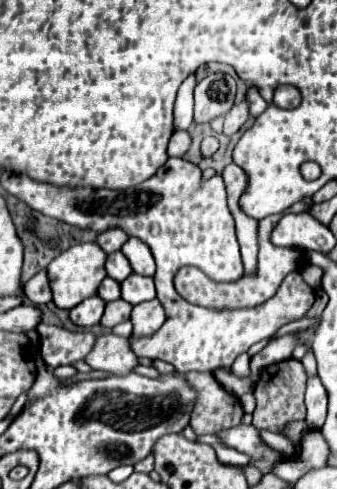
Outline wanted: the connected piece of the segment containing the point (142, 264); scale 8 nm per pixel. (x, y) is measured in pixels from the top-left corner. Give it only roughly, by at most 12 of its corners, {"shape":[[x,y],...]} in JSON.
{"shape":[[127,239],[121,251],[135,273],[155,275],[155,259],[143,241]]}

